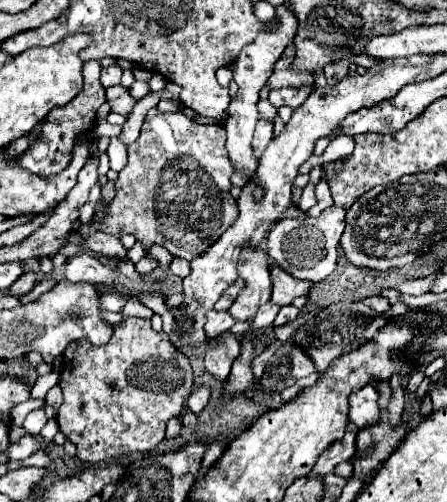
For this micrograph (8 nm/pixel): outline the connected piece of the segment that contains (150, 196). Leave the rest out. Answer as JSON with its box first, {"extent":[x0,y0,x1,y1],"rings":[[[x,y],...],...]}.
{"extent":[89,108,239,260],"rings":[[[151,108],[145,116],[145,122],[141,126],[141,136],[127,148],[127,154],[129,154],[129,162],[127,166],[119,172],[119,180],[115,182],[115,188],[117,188],[117,194],[115,194],[115,200],[111,202],[111,206],[107,208],[105,216],[103,218],[91,218],[89,220],[89,228],[91,230],[101,230],[105,234],[111,234],[111,236],[123,236],[123,234],[133,234],[137,238],[137,242],[143,244],[145,252],[153,246],[153,244],[159,244],[163,246],[165,250],[169,250],[175,258],[183,258],[183,260],[193,260],[195,256],[203,254],[215,240],[221,238],[223,230],[227,230],[231,226],[231,222],[235,222],[239,210],[237,210],[237,202],[235,198],[229,194],[231,190],[231,164],[227,162],[227,152],[225,152],[225,134],[223,134],[223,128],[221,126],[203,126],[203,124],[197,124],[193,122],[191,118],[187,118],[185,114],[175,114],[175,112],[159,112],[157,108]]]}

